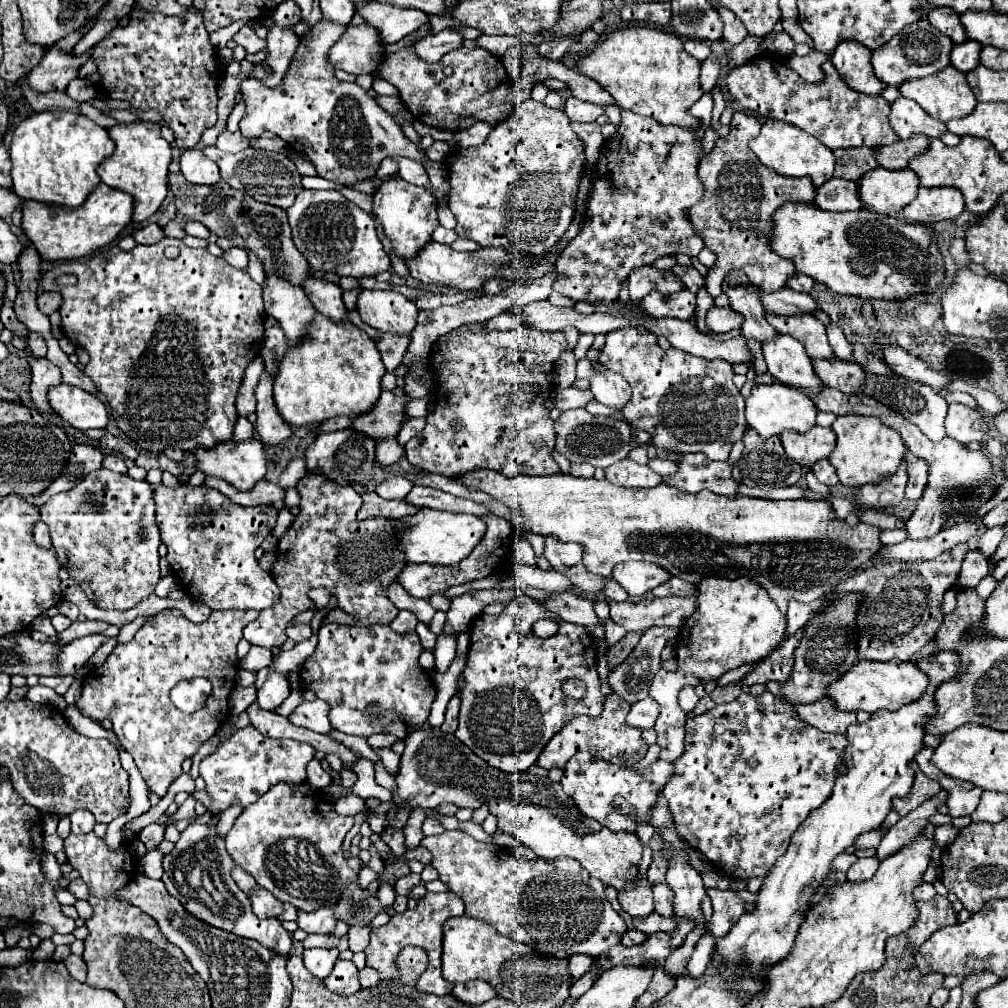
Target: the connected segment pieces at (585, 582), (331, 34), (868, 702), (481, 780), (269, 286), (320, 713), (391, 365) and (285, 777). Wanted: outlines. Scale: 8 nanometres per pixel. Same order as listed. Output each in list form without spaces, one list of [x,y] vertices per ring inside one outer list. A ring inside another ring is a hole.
[[[546,538],[546,558],[552,568],[572,580],[574,586],[586,594],[600,594],[604,590],[604,578],[590,574],[582,564],[582,546],[576,542],[554,542]]]
[[[324,18],[316,22],[306,42],[300,40],[280,86],[268,88],[256,78],[242,82],[242,94],[246,98],[246,112],[240,122],[242,134],[258,138],[264,130],[270,130],[294,152],[308,156],[320,178],[338,186],[372,180],[380,162],[388,156],[424,158],[424,154],[404,136],[396,120],[384,112],[368,92],[358,84],[342,82],[334,76],[334,66],[328,62],[328,50],[338,42],[346,28],[346,24]]]
[[[860,660],[848,674],[844,674],[840,680],[830,684],[828,698],[834,698],[842,710],[864,710],[864,712],[876,712],[880,708],[898,710],[906,704],[912,704],[922,698],[924,690],[928,686],[928,676],[918,670],[918,664],[914,662],[902,662],[902,660],[886,660],[886,662],[868,662]]]
[[[428,724],[408,732],[408,736],[404,738],[404,744],[406,744],[406,750],[402,754],[400,772],[396,776],[398,794],[392,798],[392,806],[396,806],[396,808],[410,808],[410,806],[436,808],[444,802],[450,802],[450,804],[456,804],[458,808],[476,810],[482,804],[486,804],[490,808],[490,814],[494,814],[498,818],[498,828],[502,832],[516,836],[518,840],[522,840],[540,858],[570,856],[570,858],[578,860],[588,870],[588,874],[592,878],[598,878],[606,886],[612,886],[616,890],[622,890],[624,878],[636,878],[638,876],[638,862],[642,858],[642,848],[644,848],[642,842],[630,832],[618,832],[616,834],[610,828],[596,822],[594,818],[584,816],[576,808],[574,800],[568,794],[564,794],[562,786],[552,782],[550,778],[532,776],[528,772],[502,774],[498,770],[490,770],[490,766],[486,766],[486,762],[482,762],[478,756],[474,756],[468,750],[468,746],[462,746],[462,742],[458,742],[458,738],[454,734],[446,734],[440,728],[432,728]],[[570,826],[584,826],[584,830],[576,832]]]
[[[278,274],[266,276],[262,284],[262,298],[266,314],[274,316],[282,324],[282,330],[288,336],[288,346],[296,346],[306,330],[304,324],[312,322],[316,314],[312,302],[306,298],[302,288],[286,282]]]
[[[314,700],[314,702],[302,702],[290,716],[290,724],[294,726],[302,726],[308,728],[312,732],[318,734],[328,734],[332,730],[330,720],[328,720],[328,708],[326,702],[322,700]]]
[[[384,334],[384,338],[376,342],[378,352],[382,354],[382,360],[384,360],[384,366],[388,372],[392,372],[400,366],[408,344],[410,344],[410,338],[394,338],[392,334]]]
[[[252,726],[238,730],[220,748],[200,762],[200,776],[206,782],[206,792],[212,798],[212,814],[226,810],[232,804],[248,806],[256,802],[268,786],[278,782],[302,784],[306,780],[306,764],[314,758],[316,750],[306,742],[296,740],[274,740],[262,736]]]

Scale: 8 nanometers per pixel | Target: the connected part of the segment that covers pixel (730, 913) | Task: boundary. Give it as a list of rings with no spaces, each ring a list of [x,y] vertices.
[[[706,889],[712,902],[712,918],[704,924],[704,930],[714,938],[722,938],[730,932],[730,928],[738,922],[738,918],[746,912],[744,900],[738,898],[734,890]]]

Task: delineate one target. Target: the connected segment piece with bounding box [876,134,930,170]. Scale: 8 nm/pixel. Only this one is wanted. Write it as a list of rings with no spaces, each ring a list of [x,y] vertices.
[[[922,134],[918,138],[910,138],[910,142],[898,140],[890,146],[880,146],[876,148],[876,156],[878,156],[878,164],[882,168],[890,168],[890,170],[902,170],[908,168],[908,162],[912,158],[916,158],[918,154],[924,154],[926,148],[930,148],[930,140],[922,138]]]

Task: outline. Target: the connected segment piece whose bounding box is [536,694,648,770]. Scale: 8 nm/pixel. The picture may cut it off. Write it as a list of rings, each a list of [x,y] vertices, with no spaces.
[[[612,694],[606,704],[604,704],[604,712],[600,714],[598,722],[586,722],[586,718],[576,718],[574,722],[570,722],[570,726],[566,726],[566,730],[558,732],[542,750],[542,754],[538,756],[538,766],[552,770],[552,768],[564,768],[566,762],[580,750],[586,750],[590,754],[598,754],[600,758],[604,758],[606,762],[618,764],[618,766],[634,766],[636,762],[640,762],[648,750],[648,746],[642,742],[640,738],[640,730],[626,726],[626,714],[630,710],[628,702],[622,702],[622,698],[618,698],[616,694]]]

